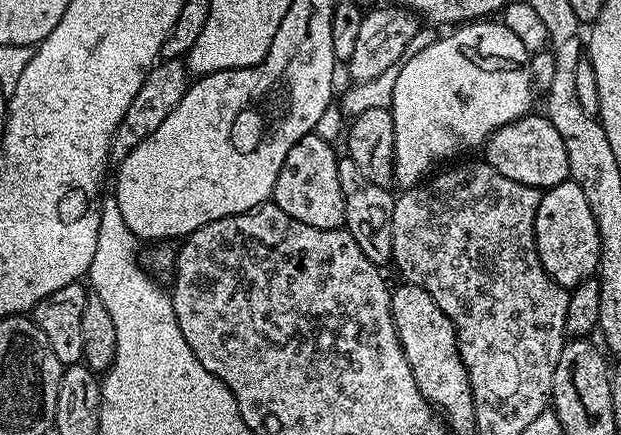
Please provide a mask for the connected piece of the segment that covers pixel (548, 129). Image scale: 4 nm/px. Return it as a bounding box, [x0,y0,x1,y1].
[485,113,569,189]

